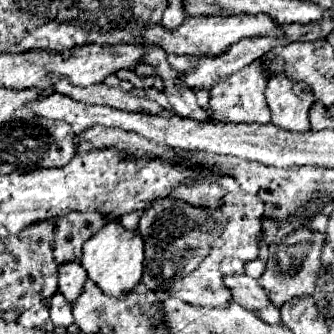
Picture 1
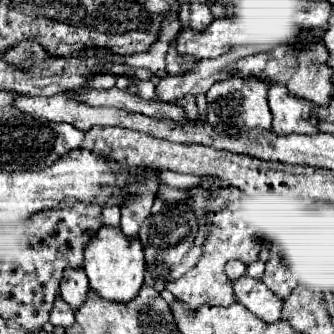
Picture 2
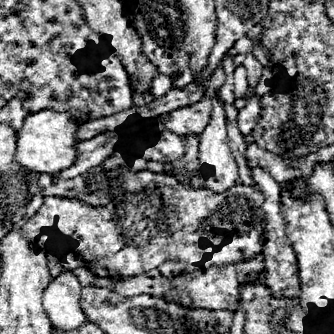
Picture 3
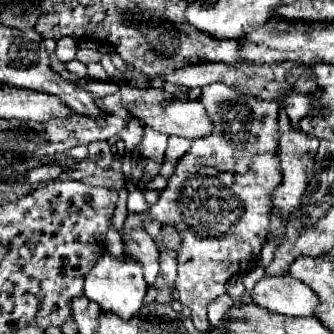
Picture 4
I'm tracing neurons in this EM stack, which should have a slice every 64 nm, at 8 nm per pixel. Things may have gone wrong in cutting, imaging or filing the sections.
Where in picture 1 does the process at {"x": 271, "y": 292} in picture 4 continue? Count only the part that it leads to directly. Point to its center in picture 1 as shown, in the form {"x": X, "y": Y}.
{"x": 247, "y": 293}

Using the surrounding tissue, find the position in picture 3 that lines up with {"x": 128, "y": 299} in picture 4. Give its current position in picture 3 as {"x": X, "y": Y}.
{"x": 30, "y": 159}

